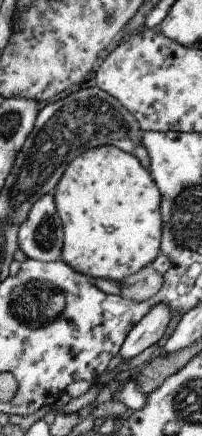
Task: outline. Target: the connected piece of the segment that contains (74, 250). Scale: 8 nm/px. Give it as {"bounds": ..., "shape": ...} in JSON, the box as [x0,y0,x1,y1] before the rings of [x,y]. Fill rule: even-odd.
{"bounds":[53,146,161,281],"shape":[[[98,146],[67,163],[53,193],[61,223],[62,247],[59,261],[75,273],[89,279],[111,281],[126,279],[150,265],[160,252],[161,217],[159,217],[159,191],[150,179],[150,173],[130,153],[113,146]]]}

